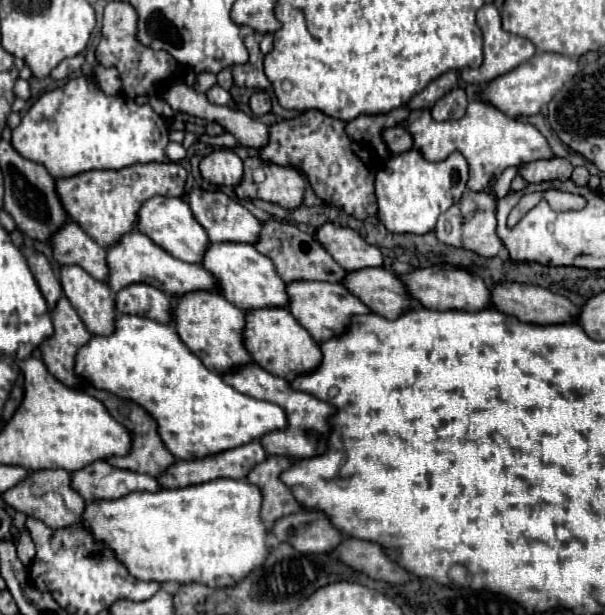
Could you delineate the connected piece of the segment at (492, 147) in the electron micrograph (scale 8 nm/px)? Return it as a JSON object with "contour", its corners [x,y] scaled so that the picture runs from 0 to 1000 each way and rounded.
{"contour":[[[782,164],[775,167],[775,180],[762,193],[719,197],[712,180],[679,180],[676,193],[666,200],[686,229],[686,239],[709,262],[732,262],[749,246],[759,246],[775,265],[775,307],[779,311],[805,311],[812,298],[838,275],[858,272],[888,259],[914,259],[917,249],[907,239],[904,226],[878,203],[855,193],[838,190],[825,177],[808,167]]]}

